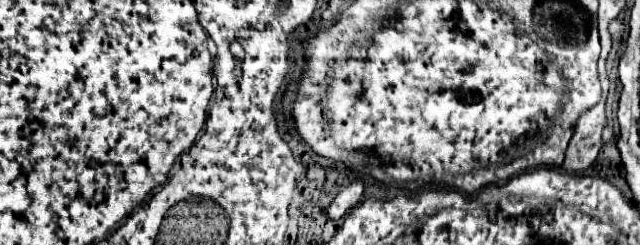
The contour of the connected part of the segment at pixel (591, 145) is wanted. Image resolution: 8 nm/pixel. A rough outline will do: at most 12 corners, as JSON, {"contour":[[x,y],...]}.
{"contour":[[607,81],[599,105],[575,125],[563,161],[583,171],[597,159]]}

